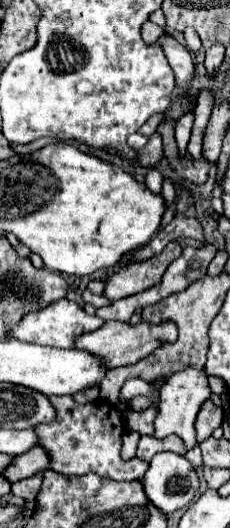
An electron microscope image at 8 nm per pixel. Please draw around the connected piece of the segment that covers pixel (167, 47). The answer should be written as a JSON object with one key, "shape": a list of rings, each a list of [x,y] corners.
{"shape":[[[162,35],[160,45],[164,49],[164,55],[176,75],[176,85],[180,87],[182,95],[188,95],[190,91],[190,83],[194,77],[194,65],[192,65],[192,57],[188,53],[188,49],[184,45],[180,45],[172,35]]]}

